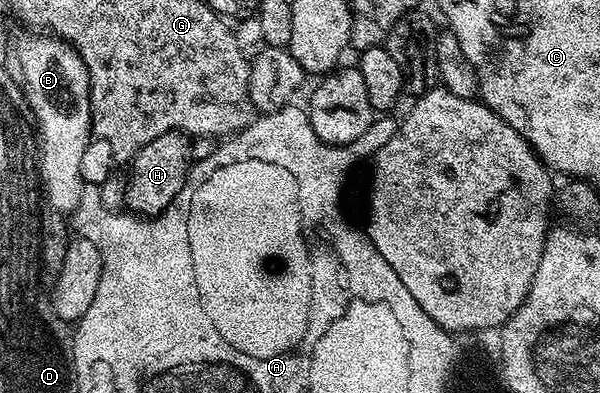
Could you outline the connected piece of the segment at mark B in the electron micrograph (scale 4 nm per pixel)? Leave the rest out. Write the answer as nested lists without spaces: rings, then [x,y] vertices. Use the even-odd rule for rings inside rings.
[[[28,33],[16,47],[16,59],[20,62],[19,78],[22,80],[24,99],[40,126],[38,136],[38,179],[42,184],[42,195],[56,211],[70,213],[80,204],[85,181],[82,177],[82,153],[92,134],[92,86],[88,70],[71,43],[51,33]]]

